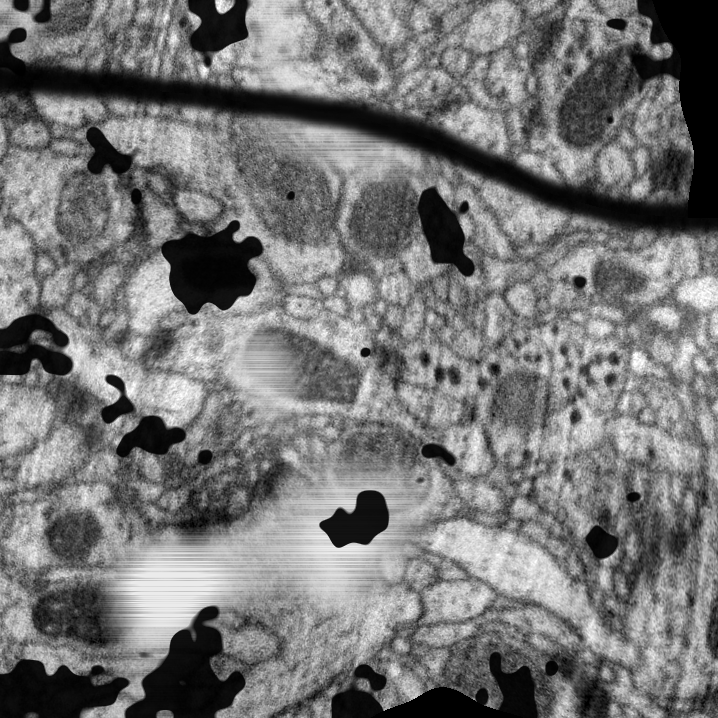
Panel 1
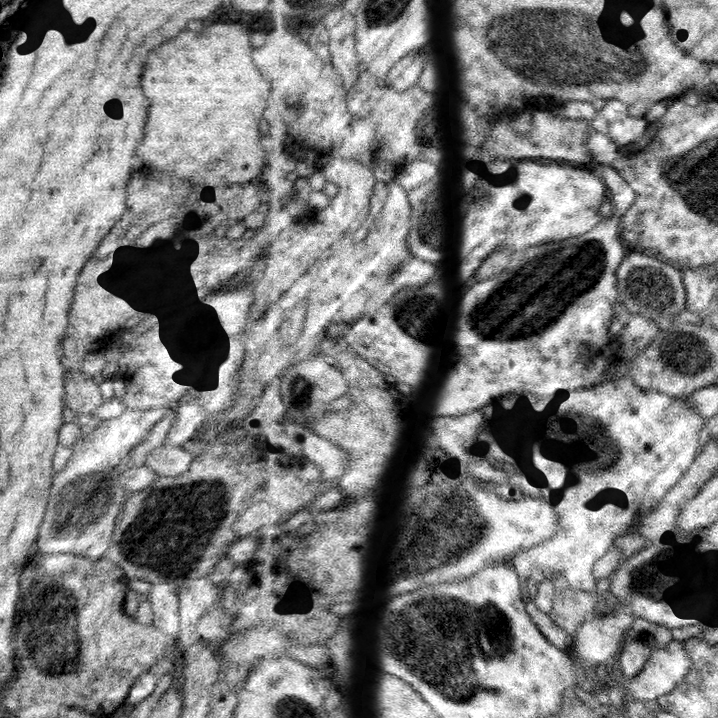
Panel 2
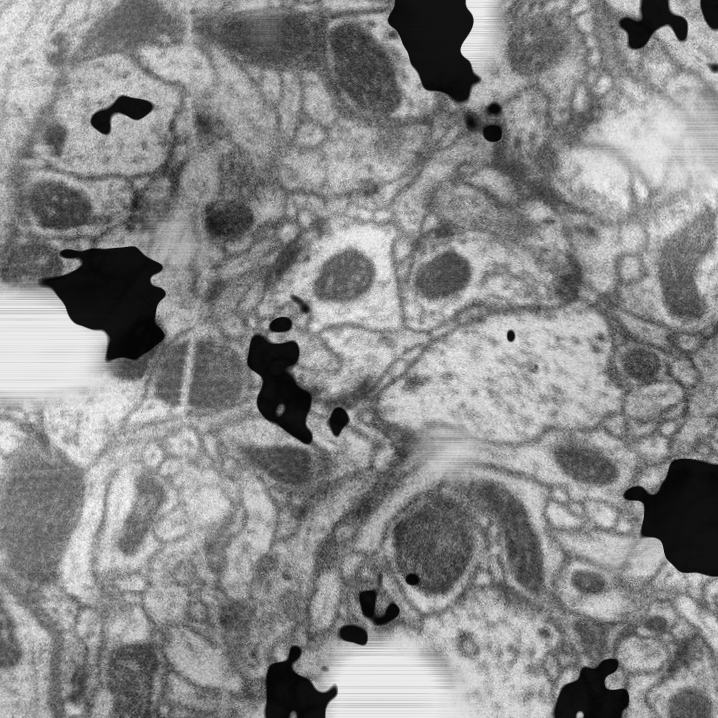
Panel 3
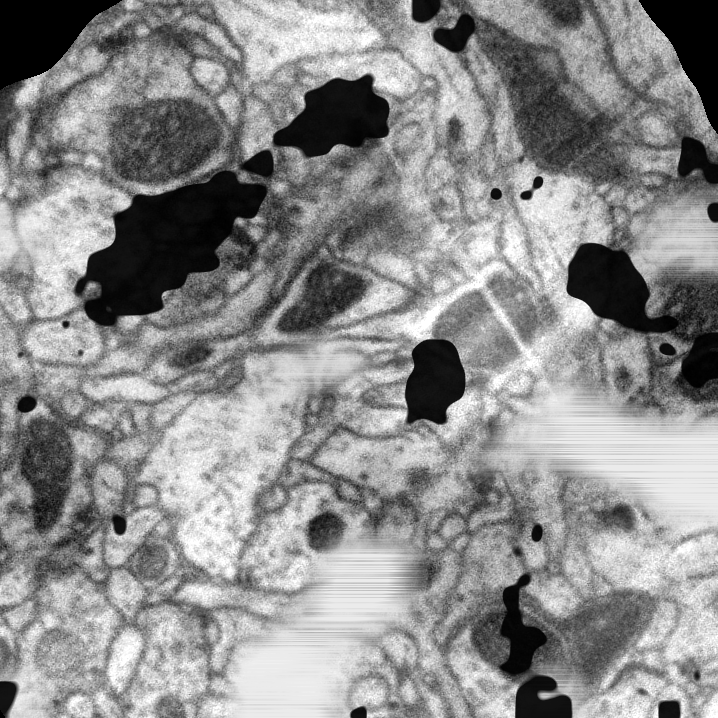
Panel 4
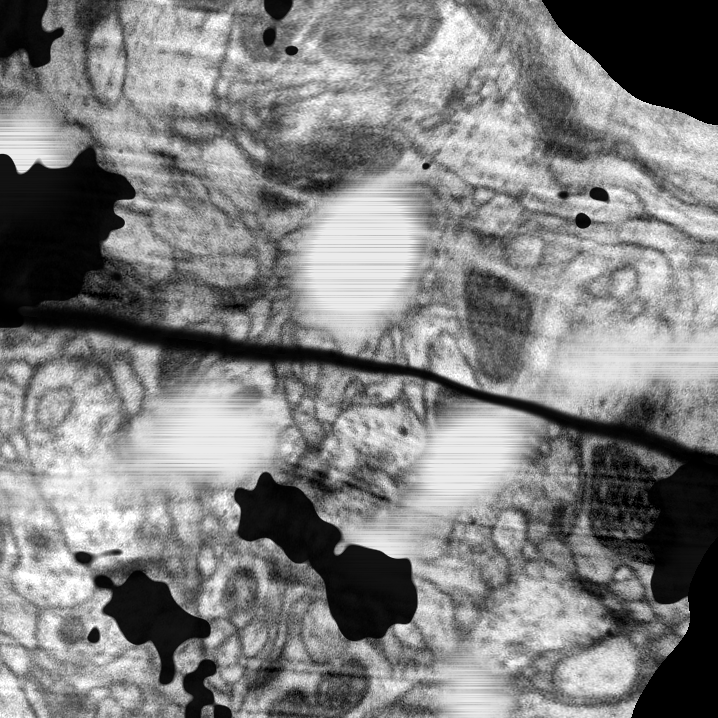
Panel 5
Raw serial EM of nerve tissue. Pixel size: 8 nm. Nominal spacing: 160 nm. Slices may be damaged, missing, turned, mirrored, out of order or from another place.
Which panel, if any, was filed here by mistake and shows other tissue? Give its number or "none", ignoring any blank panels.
1

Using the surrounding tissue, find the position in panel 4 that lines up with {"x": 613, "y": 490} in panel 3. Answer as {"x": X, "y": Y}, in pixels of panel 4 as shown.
{"x": 93, "y": 441}

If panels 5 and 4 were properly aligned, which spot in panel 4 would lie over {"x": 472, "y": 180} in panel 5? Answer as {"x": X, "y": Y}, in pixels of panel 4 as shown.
{"x": 530, "y": 248}

